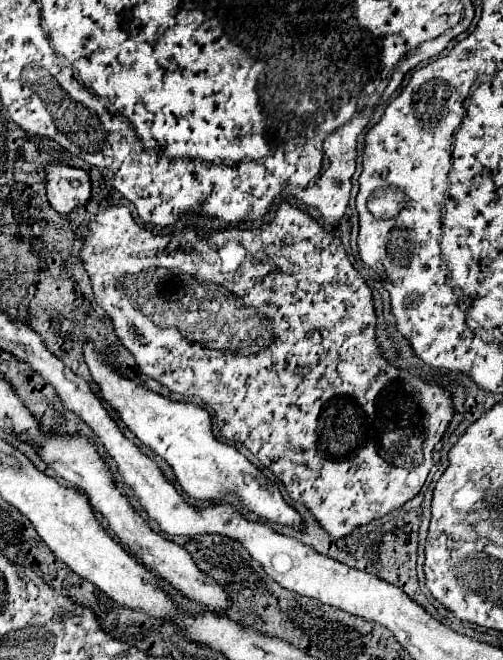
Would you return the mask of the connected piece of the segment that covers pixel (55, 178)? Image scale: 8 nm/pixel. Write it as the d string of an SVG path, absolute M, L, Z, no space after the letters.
M54 163L46 167L46 195L52 209L60 215L70 215L72 211L84 207L90 199L90 179L88 173L76 167Z

